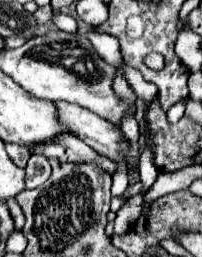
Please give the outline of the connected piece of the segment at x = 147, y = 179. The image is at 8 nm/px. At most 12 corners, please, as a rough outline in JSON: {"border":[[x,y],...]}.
{"border":[[150,148],[140,158],[142,194],[154,184],[158,170],[152,166]]}

